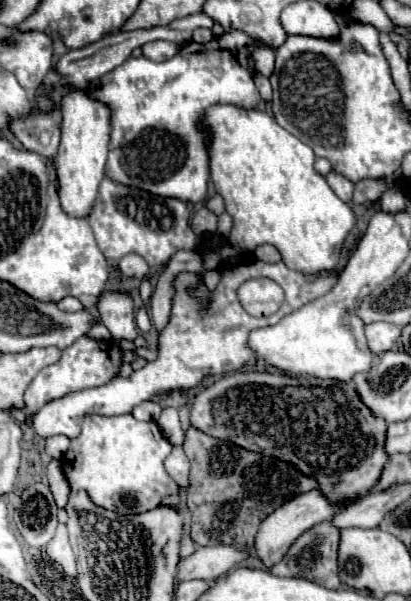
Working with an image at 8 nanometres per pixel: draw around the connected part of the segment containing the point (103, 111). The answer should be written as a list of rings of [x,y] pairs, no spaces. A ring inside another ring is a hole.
[[[69,86],[59,102],[61,108],[61,144],[55,158],[59,176],[59,200],[63,212],[69,216],[87,216],[93,208],[97,188],[105,176],[105,162],[109,152],[111,108],[89,96],[87,90]]]

